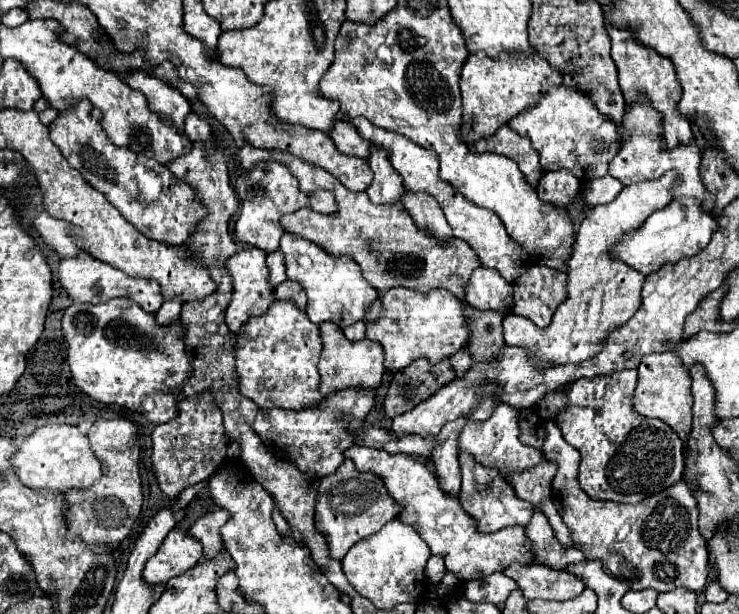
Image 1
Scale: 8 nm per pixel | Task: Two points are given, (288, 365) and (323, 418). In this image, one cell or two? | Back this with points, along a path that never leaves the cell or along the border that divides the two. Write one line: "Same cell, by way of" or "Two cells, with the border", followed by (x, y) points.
Two cells, with the border (259, 409), (266, 410), (280, 408), (292, 411), (314, 409), (317, 406), (324, 405), (325, 396)

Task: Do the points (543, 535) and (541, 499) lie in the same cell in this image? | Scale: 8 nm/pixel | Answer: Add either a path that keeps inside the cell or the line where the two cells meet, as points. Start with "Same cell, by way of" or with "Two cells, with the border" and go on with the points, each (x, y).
Two cells, with the border (534, 508), (538, 508), (539, 512), (542, 512), (548, 518), (549, 524), (554, 530), (555, 538), (564, 547), (575, 547)

